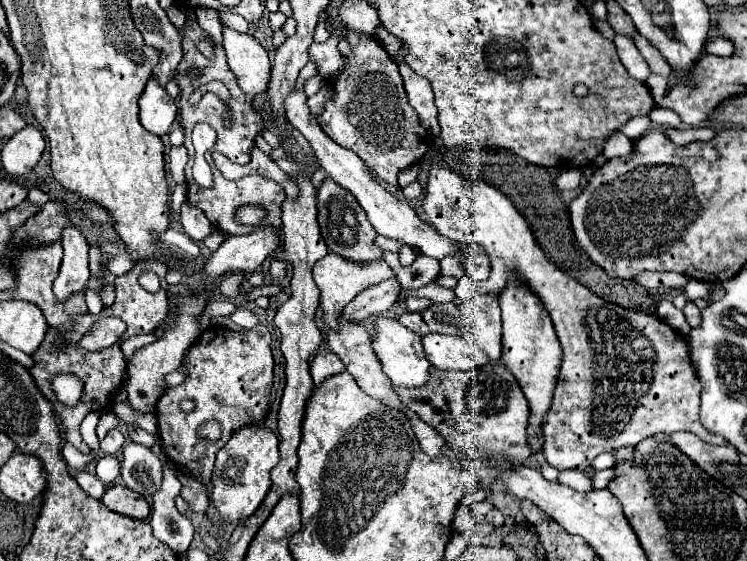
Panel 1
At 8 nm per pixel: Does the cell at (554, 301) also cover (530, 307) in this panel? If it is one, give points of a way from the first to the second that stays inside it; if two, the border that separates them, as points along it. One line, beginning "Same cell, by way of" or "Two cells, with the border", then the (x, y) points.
Two cells, with the border (519, 282), (525, 285), (531, 292), (534, 292), (535, 296), (539, 298), (547, 314), (551, 317), (555, 330)

